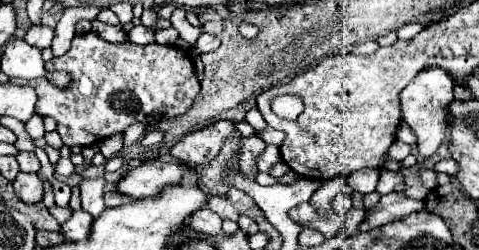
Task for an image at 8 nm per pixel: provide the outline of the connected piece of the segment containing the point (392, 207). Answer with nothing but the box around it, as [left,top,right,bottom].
[359,192,427,230]

